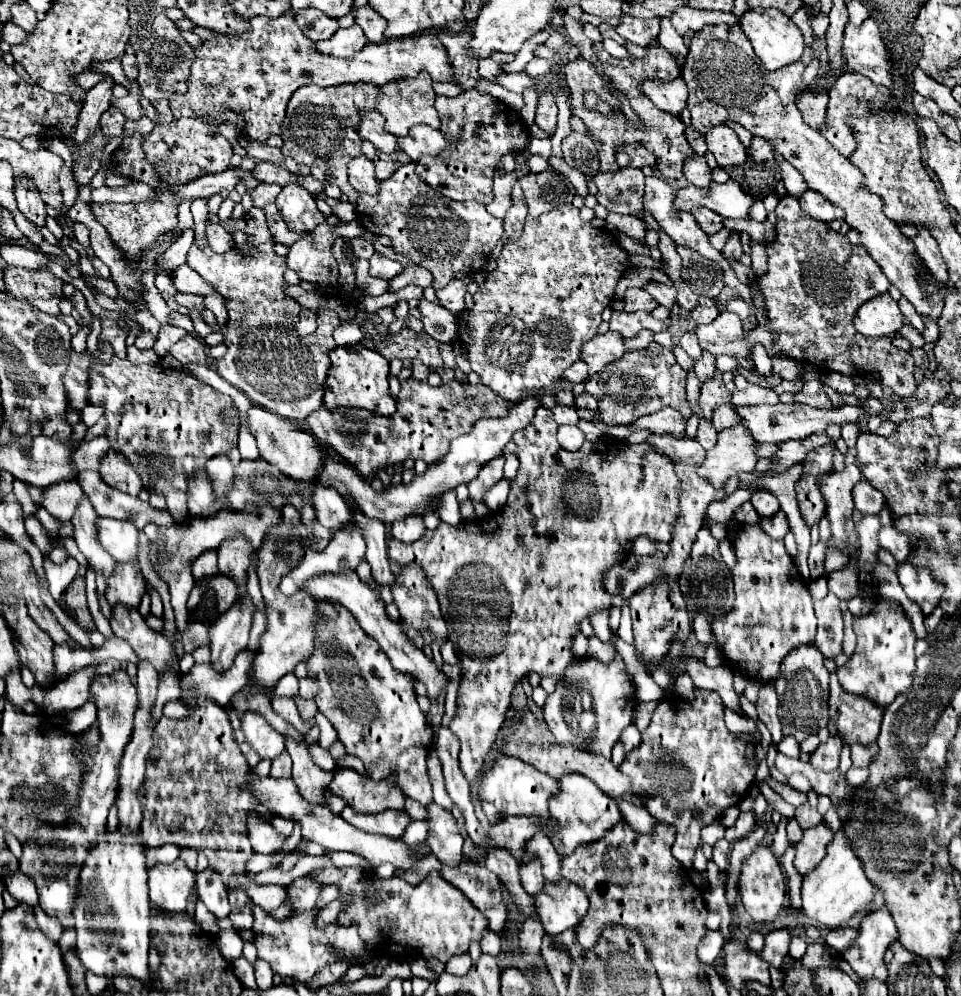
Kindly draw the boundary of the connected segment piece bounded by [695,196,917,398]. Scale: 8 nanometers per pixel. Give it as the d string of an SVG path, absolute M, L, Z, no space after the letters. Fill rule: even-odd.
M783 196L775 214L777 238L765 246L769 268L765 276L757 280L769 322L743 336L740 317L723 310L710 324L697 326L695 334L699 336L699 346L713 356L727 354L731 358L749 360L753 356L753 346L763 344L769 356L791 356L797 362L815 366L817 370L839 372L849 377L875 370L879 372L879 384L891 388L895 396L913 396L917 390L917 382L913 378L913 356L894 346L890 338L863 338L851 322L861 304L887 292L891 286L889 278L879 270L865 246L851 244L845 234L837 234L827 222L803 214L793 196ZM773 334L777 334L777 340L771 338Z

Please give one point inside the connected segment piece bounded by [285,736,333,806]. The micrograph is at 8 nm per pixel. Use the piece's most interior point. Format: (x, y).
(310, 779)

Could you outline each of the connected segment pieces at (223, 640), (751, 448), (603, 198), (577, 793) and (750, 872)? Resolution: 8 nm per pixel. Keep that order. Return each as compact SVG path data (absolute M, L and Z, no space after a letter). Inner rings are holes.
M249 594L239 596L233 606L219 616L219 622L209 628L211 634L211 664L217 670L227 670L239 650L247 648L255 604Z
M745 426L727 428L719 432L717 446L707 452L707 460L703 462L703 470L699 470L699 474L703 474L703 478L707 478L713 484L713 488L721 488L729 476L735 476L735 472L755 472L759 460L757 450L759 450L759 442L751 436L751 432Z
M619 168L617 172L605 172L593 176L597 186L597 200L611 212L617 214L637 214L643 210L643 188L645 188L645 174L639 168Z
M569 774L567 778L559 780L559 794L551 798L549 802L551 818L559 822L559 830L553 834L547 834L555 846L555 850L561 856L573 854L573 850L579 844L591 844L605 836L607 830L615 828L619 822L623 822L623 814L615 800L607 798L589 778L583 778L581 774Z
M757 846L755 852L747 860L743 860L743 868L739 876L739 894L741 894L743 908L755 922L773 922L785 910L787 904L785 876L773 852L767 846Z

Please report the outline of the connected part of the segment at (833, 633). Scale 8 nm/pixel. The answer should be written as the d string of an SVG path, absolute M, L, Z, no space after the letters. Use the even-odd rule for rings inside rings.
M829 592L823 600L815 602L815 614L819 620L815 646L825 654L825 658L835 658L843 650L843 618L839 598Z

